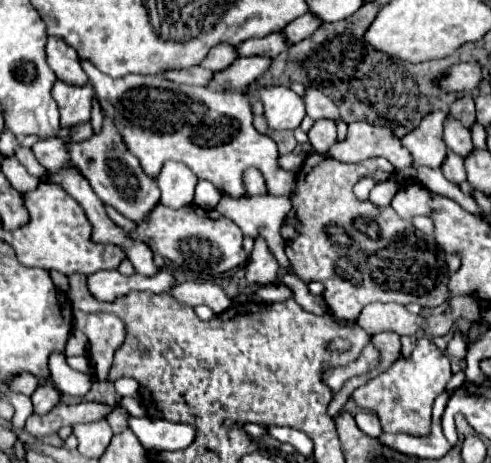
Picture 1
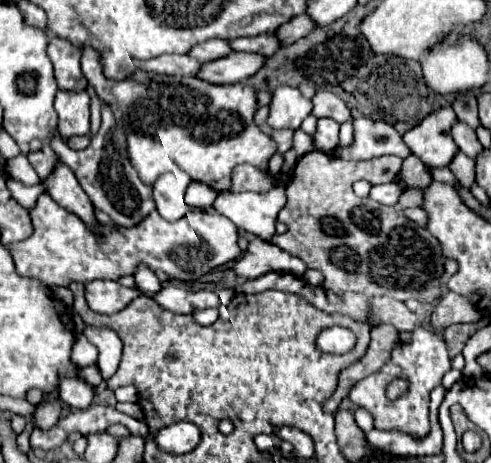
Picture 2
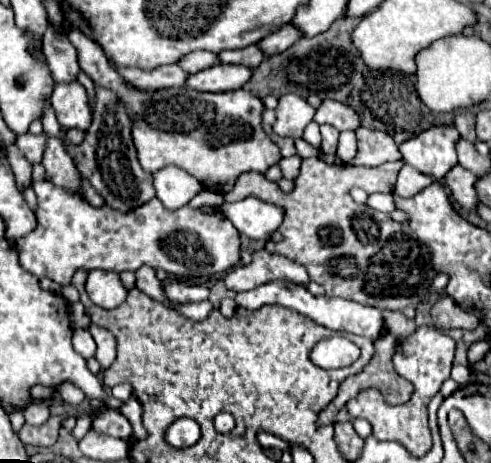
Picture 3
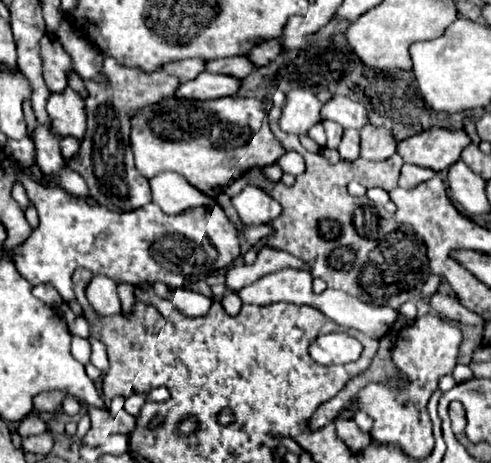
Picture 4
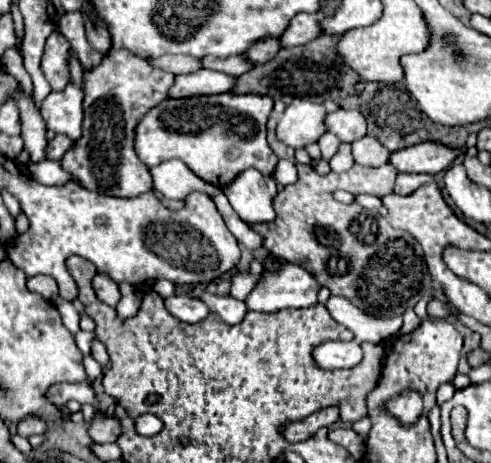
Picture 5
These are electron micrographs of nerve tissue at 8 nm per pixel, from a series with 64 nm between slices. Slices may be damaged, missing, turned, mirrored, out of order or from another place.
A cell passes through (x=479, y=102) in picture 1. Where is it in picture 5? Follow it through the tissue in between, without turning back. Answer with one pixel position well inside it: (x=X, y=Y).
(x=489, y=140)

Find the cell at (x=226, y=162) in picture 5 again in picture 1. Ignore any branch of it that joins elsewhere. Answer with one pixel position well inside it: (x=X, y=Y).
(x=213, y=132)

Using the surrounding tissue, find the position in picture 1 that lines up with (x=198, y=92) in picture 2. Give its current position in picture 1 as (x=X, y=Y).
(x=200, y=100)

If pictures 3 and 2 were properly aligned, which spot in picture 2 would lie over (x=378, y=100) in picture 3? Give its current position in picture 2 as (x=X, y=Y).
(x=380, y=93)

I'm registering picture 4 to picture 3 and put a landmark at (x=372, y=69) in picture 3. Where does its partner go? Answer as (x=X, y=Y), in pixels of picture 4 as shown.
(x=374, y=63)

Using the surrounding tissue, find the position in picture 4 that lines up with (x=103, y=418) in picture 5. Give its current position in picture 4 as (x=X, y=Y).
(x=103, y=424)

